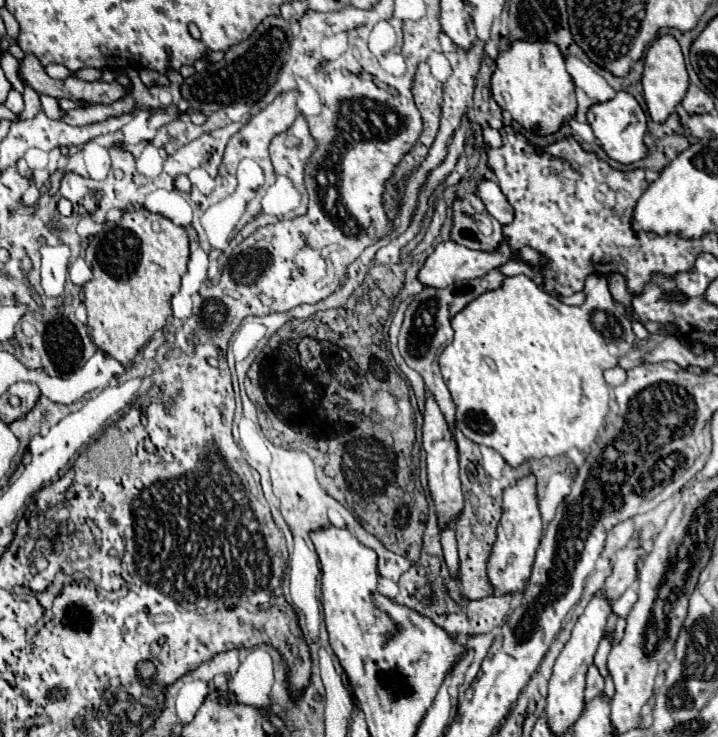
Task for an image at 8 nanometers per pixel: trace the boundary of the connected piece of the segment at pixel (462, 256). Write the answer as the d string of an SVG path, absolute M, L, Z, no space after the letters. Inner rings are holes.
M446 240L446 242L440 242L434 252L426 258L424 266L418 270L418 282L422 286L432 286L432 288L446 288L458 280L470 280L470 278L480 278L484 276L486 272L498 268L500 264L512 260L512 250L508 246L500 246L500 250L496 252L480 252L480 250L470 250L470 248L464 248L452 240Z

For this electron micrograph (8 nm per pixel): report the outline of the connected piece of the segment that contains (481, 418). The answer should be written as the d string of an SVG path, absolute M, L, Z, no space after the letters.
M506 276L500 288L480 294L452 318L454 338L438 362L456 404L456 426L472 442L498 450L510 466L542 456L562 456L574 446L590 446L610 412L610 392L602 372L614 368L618 358L634 348L634 332L624 310L616 306L606 276L588 276L584 292L584 304L566 306L544 294L528 276Z

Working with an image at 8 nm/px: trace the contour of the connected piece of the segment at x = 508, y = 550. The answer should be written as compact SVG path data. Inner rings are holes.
M532 474L520 478L516 484L504 488L504 502L502 502L502 518L498 524L498 538L492 546L492 554L488 560L488 578L494 586L494 592L508 594L508 592L522 592L536 558L536 548L540 546L542 538L542 516L538 508L536 496L536 478Z

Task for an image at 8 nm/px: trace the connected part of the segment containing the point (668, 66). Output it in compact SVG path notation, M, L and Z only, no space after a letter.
M670 34L658 36L652 42L652 46L646 50L644 74L642 74L640 84L644 90L644 100L646 100L650 118L654 122L664 122L668 118L668 114L672 114L676 110L676 104L684 98L686 88L688 88L688 72L686 72L684 56L682 56L680 44L676 42L674 36L670 36Z

